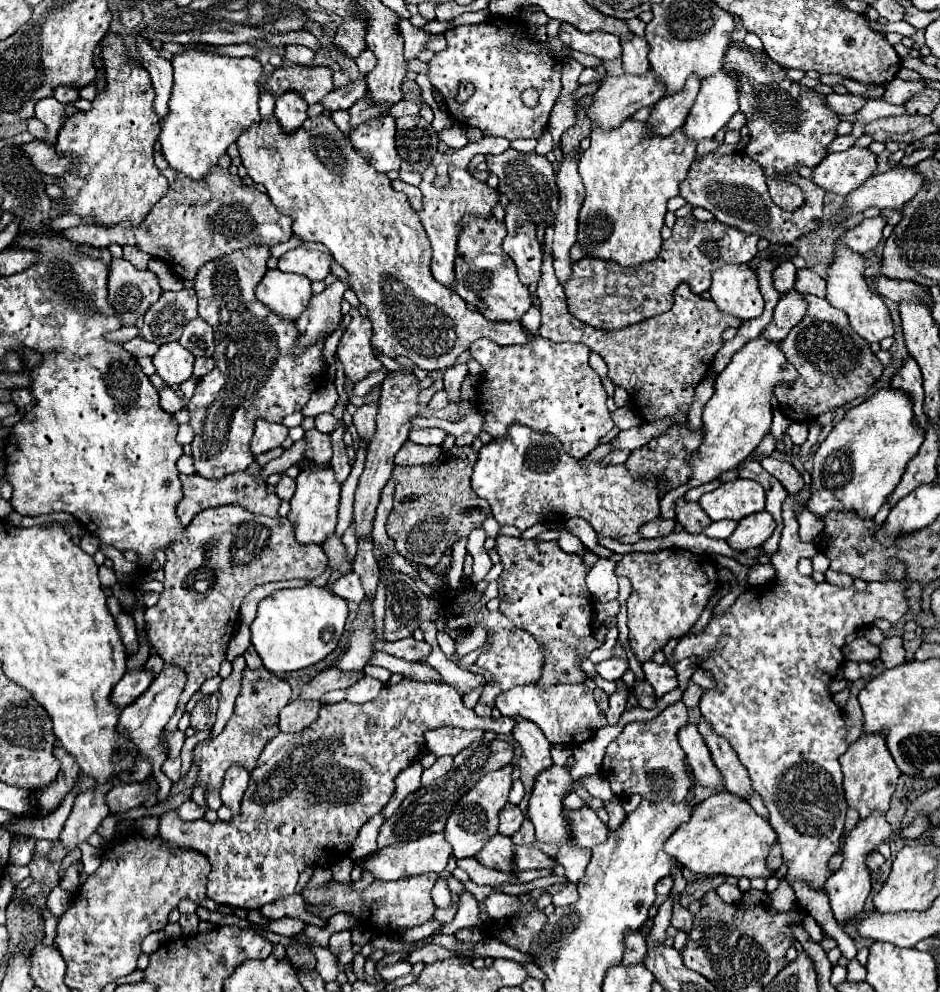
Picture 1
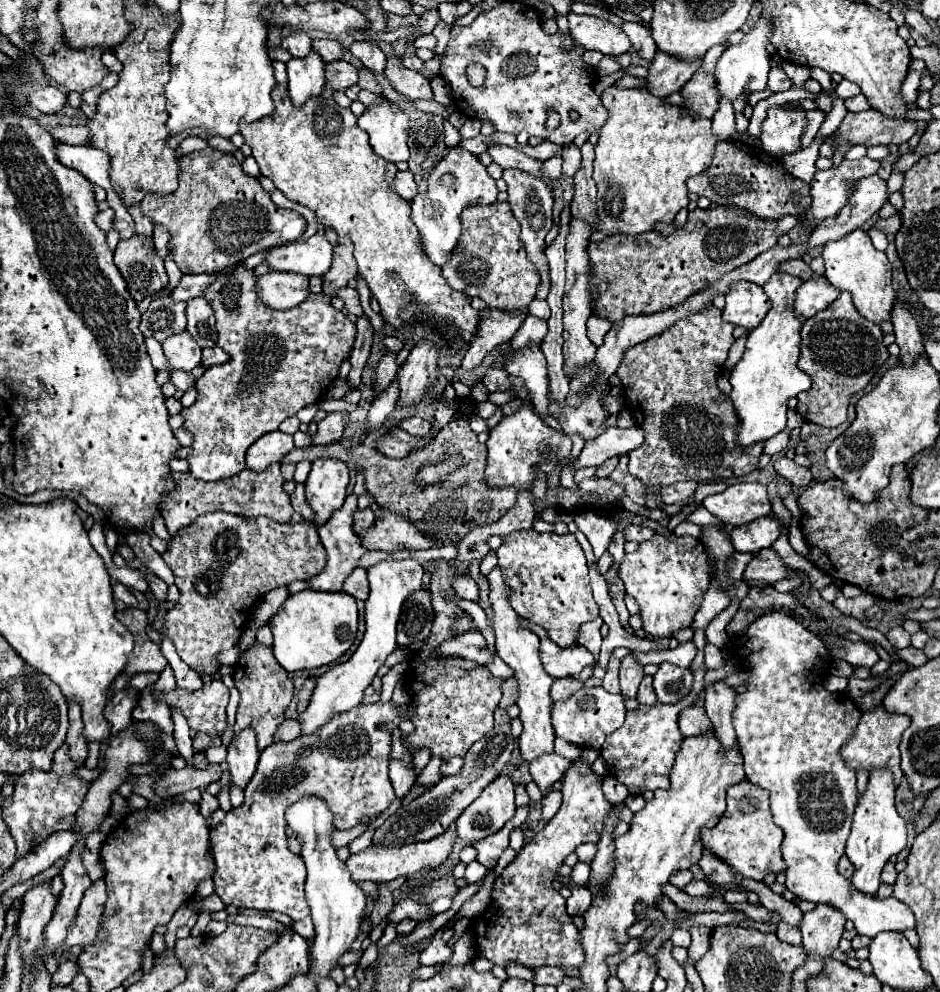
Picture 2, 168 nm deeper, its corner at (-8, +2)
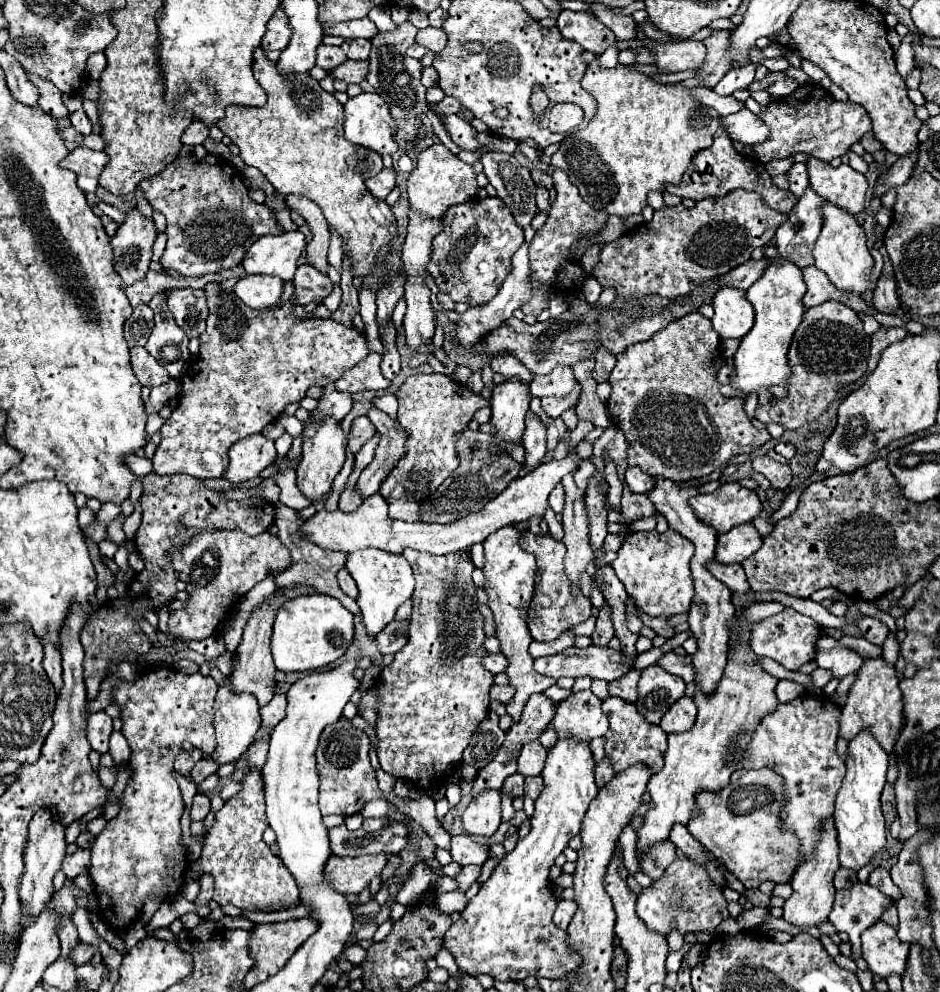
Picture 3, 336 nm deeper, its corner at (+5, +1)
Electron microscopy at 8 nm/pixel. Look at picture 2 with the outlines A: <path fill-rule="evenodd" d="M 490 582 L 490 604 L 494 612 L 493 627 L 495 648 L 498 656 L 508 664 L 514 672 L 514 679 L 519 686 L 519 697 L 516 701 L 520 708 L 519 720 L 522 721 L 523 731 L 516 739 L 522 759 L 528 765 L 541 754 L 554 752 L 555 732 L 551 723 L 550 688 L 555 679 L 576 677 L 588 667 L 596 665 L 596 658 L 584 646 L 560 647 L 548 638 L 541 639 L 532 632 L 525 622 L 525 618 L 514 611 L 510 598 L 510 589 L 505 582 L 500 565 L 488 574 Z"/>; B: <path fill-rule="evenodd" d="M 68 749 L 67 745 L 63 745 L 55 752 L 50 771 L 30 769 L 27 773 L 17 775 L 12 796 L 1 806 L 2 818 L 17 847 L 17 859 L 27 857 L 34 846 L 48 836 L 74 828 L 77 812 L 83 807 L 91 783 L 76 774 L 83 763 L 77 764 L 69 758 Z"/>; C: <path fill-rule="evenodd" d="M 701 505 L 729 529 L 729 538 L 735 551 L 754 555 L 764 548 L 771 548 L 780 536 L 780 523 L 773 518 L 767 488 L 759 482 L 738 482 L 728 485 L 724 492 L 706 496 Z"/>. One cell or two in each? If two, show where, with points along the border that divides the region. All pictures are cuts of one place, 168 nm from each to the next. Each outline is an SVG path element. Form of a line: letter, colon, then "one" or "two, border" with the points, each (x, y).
A: two, border (541, 639), (538, 646), (540, 661), (543, 668), (555, 678)
B: one
C: two, border (771, 514), (756, 517), (742, 525), (728, 528)

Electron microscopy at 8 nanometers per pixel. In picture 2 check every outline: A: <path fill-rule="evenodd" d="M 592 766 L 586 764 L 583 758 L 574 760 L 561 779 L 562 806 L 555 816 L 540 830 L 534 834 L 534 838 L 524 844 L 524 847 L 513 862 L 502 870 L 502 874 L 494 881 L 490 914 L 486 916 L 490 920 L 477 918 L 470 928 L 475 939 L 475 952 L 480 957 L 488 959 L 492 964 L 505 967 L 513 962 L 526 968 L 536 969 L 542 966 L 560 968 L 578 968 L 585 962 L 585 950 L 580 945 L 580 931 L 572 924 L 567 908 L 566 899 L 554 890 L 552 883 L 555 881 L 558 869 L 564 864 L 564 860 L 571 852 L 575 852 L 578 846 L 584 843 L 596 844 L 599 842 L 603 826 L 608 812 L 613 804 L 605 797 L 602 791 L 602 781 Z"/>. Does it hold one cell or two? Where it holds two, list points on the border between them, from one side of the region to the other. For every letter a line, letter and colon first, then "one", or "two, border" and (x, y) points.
A: one

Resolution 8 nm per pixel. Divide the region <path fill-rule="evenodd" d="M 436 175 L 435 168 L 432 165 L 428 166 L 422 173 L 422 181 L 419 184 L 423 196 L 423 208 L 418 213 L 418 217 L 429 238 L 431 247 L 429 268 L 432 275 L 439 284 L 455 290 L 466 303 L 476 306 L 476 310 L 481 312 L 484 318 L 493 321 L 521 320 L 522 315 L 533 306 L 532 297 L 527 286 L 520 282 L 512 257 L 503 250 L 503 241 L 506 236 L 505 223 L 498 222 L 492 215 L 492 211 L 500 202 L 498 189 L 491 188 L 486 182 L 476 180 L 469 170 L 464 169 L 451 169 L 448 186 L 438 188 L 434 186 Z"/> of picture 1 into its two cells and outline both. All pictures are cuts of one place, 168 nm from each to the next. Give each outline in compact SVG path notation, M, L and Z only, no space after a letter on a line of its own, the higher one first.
M431 166L422 173L422 181L419 189L422 191L423 208L418 213L419 220L426 231L431 247L431 268L432 275L439 284L444 287L455 290L455 259L457 253L458 237L464 228L463 218L466 216L475 216L480 218L493 217L493 210L500 202L500 194L497 188L491 188L486 182L476 180L469 170L451 169L449 171L450 183L445 188L434 186L436 170Z
M466 216L463 218L464 228L458 237L457 253L455 259L456 294L463 300L476 306L476 310L484 315L484 318L493 321L521 320L522 315L532 305L531 293L527 286L520 282L516 265L512 257L503 250L503 241L506 236L505 223L498 222L496 217L480 218Z

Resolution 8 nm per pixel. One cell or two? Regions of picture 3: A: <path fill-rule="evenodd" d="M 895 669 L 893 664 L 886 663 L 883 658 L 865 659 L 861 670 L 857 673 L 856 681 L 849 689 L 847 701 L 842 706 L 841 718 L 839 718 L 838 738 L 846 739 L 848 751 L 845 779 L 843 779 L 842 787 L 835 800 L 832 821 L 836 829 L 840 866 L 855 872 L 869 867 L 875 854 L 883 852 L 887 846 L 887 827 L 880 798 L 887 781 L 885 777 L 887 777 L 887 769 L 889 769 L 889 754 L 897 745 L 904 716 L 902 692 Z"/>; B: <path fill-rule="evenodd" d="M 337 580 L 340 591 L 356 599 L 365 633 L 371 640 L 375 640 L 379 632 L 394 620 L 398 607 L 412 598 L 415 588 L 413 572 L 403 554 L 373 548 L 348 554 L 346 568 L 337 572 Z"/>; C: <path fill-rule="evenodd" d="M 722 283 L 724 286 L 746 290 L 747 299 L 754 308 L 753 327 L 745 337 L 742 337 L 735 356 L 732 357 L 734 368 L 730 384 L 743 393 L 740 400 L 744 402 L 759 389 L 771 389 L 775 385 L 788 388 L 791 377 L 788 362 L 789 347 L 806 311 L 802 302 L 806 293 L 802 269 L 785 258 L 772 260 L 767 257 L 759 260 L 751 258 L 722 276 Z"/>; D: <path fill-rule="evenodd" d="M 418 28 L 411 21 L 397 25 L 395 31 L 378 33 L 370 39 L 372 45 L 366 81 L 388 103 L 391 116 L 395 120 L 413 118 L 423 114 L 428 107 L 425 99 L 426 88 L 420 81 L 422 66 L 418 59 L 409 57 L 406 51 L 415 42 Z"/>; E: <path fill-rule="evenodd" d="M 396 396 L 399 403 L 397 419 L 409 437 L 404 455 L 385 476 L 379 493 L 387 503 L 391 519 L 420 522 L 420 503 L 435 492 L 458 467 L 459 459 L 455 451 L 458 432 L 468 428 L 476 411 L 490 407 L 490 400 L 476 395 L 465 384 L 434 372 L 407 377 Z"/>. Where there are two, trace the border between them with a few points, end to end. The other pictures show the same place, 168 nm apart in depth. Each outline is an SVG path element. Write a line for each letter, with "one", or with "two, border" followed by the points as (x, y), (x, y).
A: two, border (848, 742), (862, 730), (865, 730), (888, 754)
B: two, border (346, 568), (357, 588), (356, 598)
C: two, border (770, 260), (762, 273), (746, 290)
D: one
E: one

